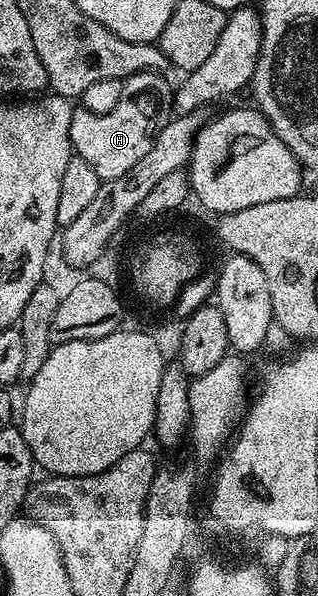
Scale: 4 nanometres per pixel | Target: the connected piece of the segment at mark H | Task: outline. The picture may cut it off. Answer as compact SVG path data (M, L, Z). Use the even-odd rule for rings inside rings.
M145 70L125 79L121 83L122 95L119 96L118 103L107 114L93 114L90 110L75 109L74 115L72 116L72 128L70 129L70 144L73 153L77 157L83 158L96 171L98 178L109 180L116 176L124 176L124 172L128 172L128 168L133 168L145 156L148 148L152 148L154 137L170 121L174 96L172 86L169 86L162 77L163 75L161 73Z

